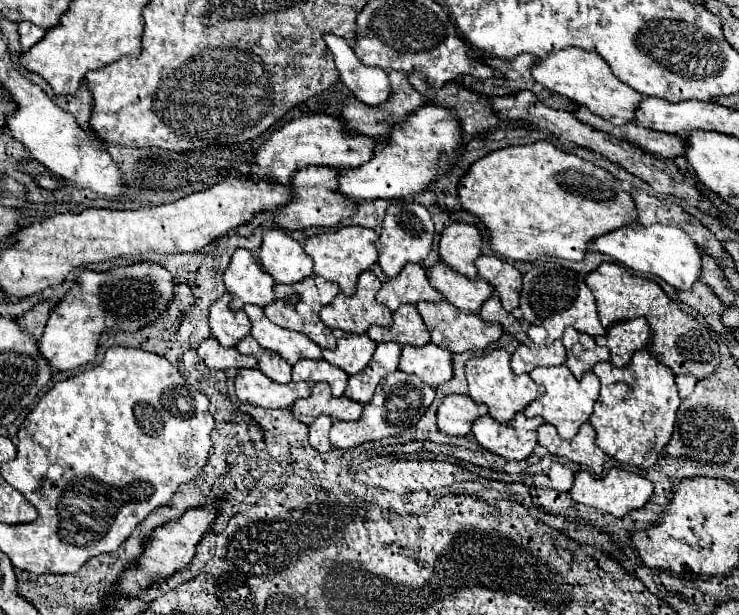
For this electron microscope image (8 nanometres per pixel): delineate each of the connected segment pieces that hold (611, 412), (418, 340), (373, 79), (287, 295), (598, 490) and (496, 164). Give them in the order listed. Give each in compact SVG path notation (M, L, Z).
M640 350L624 368L600 362L592 372L602 384L590 416L590 424L596 430L596 444L620 464L632 464L638 468L654 466L672 436L676 410L680 406L672 370L658 362L648 350Z
M402 304L394 312L394 324L388 328L370 326L368 336L374 342L398 342L410 346L424 346L430 342L430 334L414 304Z
M324 34L324 42L334 54L340 80L352 90L352 94L360 102L366 102L368 106L378 106L378 102L384 102L388 98L390 82L382 68L364 66L344 38L338 38L334 34Z
M316 274L304 278L302 282L296 282L296 284L276 284L274 286L276 300L264 308L264 314L274 324L278 324L282 328L288 328L288 330L296 330L296 332L306 334L320 348L336 348L336 338L332 336L330 328L326 328L322 324L322 320L318 318L318 312L320 312L322 306L330 304L338 292L340 292L340 288L334 282L324 282Z
M612 468L604 478L596 478L596 476L592 476L590 472L584 472L584 470L578 472L574 486L570 490L570 496L580 504L594 506L594 508L604 510L608 514L626 516L630 510L642 508L650 500L652 492L654 492L654 486L648 478L638 476L634 472L628 472L628 470L622 470L622 468Z
M546 140L528 146L508 146L476 160L458 182L458 200L466 212L486 226L494 254L520 262L534 262L542 254L580 262L590 238L636 222L634 202L612 174L588 160L558 150Z

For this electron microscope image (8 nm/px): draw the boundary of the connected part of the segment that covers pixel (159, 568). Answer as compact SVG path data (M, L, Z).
M208 504L208 506L200 506L200 508L190 508L184 512L184 516L176 522L168 522L166 526L162 526L160 530L156 530L148 544L144 554L140 556L140 562L136 566L132 566L126 574L122 574L120 580L120 592L126 596L138 596L146 586L150 586L156 580L162 580L170 574L174 574L176 570L182 570L190 558L196 552L196 544L200 542L202 534L210 530L210 524L214 522L214 516L218 514L218 504Z

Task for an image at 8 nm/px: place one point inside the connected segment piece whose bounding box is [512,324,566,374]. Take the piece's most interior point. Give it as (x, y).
(525, 358)

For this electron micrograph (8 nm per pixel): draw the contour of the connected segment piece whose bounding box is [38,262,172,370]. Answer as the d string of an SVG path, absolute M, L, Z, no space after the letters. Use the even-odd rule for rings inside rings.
M132 264L126 268L112 268L108 272L82 272L78 284L52 310L44 334L38 342L40 354L56 370L76 370L96 356L100 334L108 328L138 330L164 314L172 298L172 276L156 264Z

